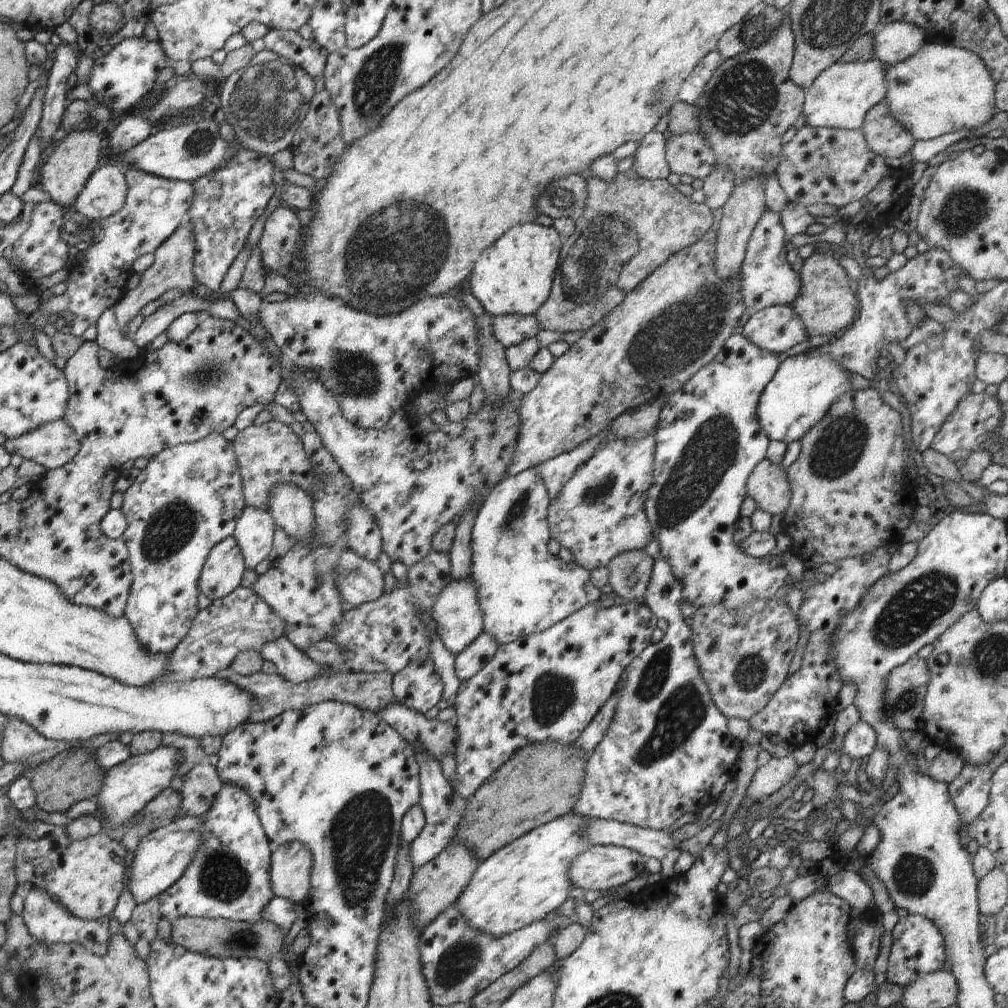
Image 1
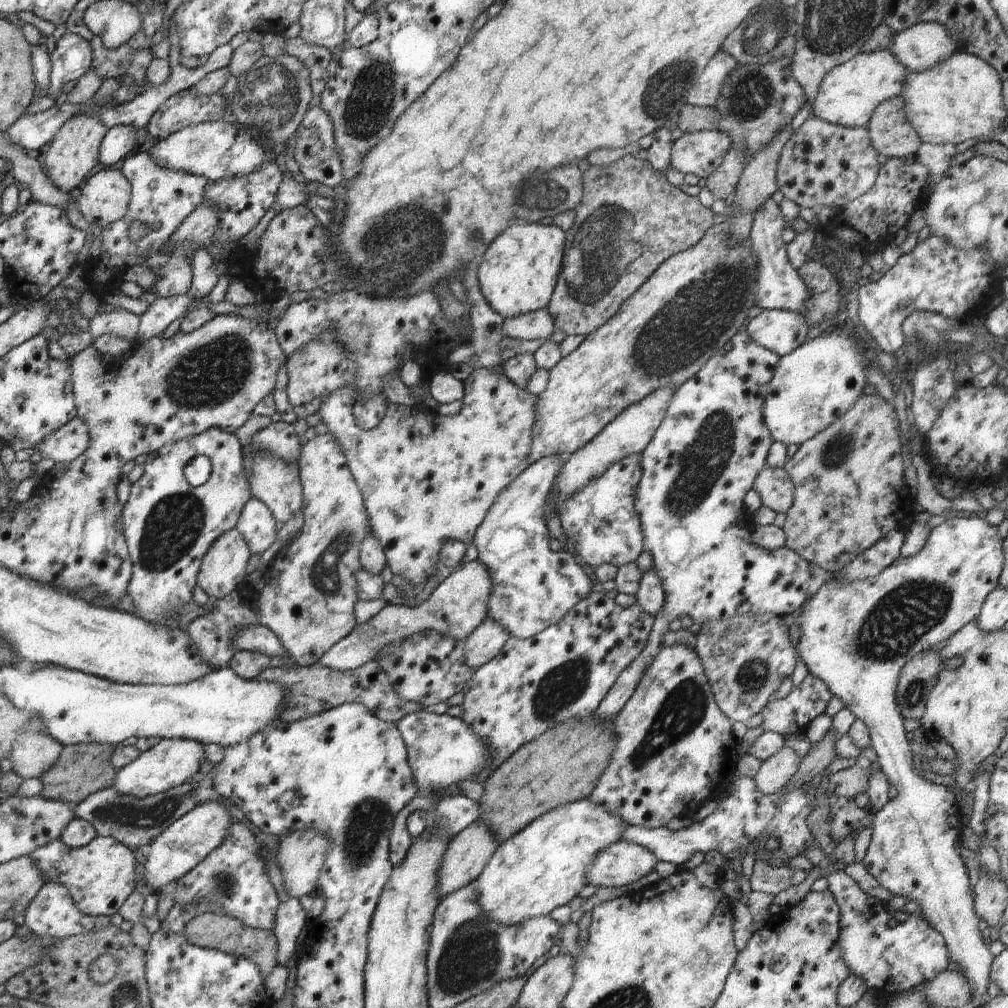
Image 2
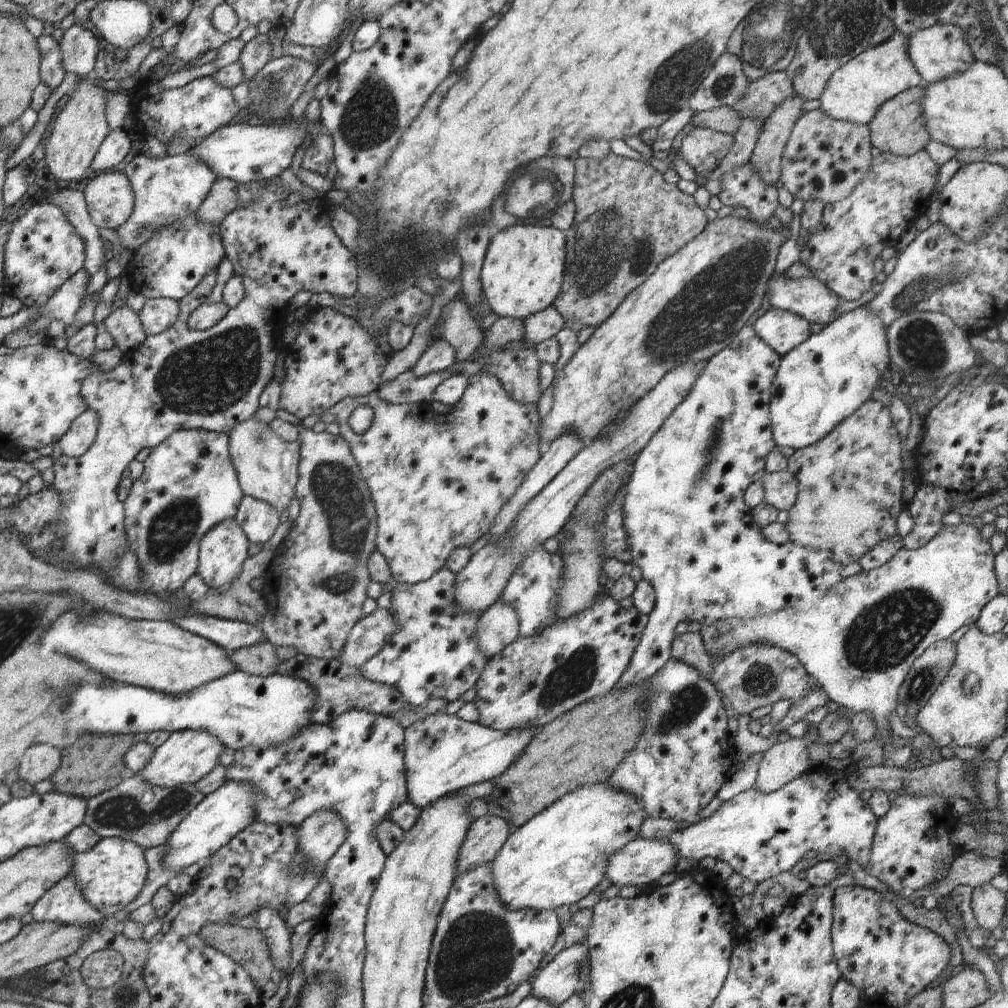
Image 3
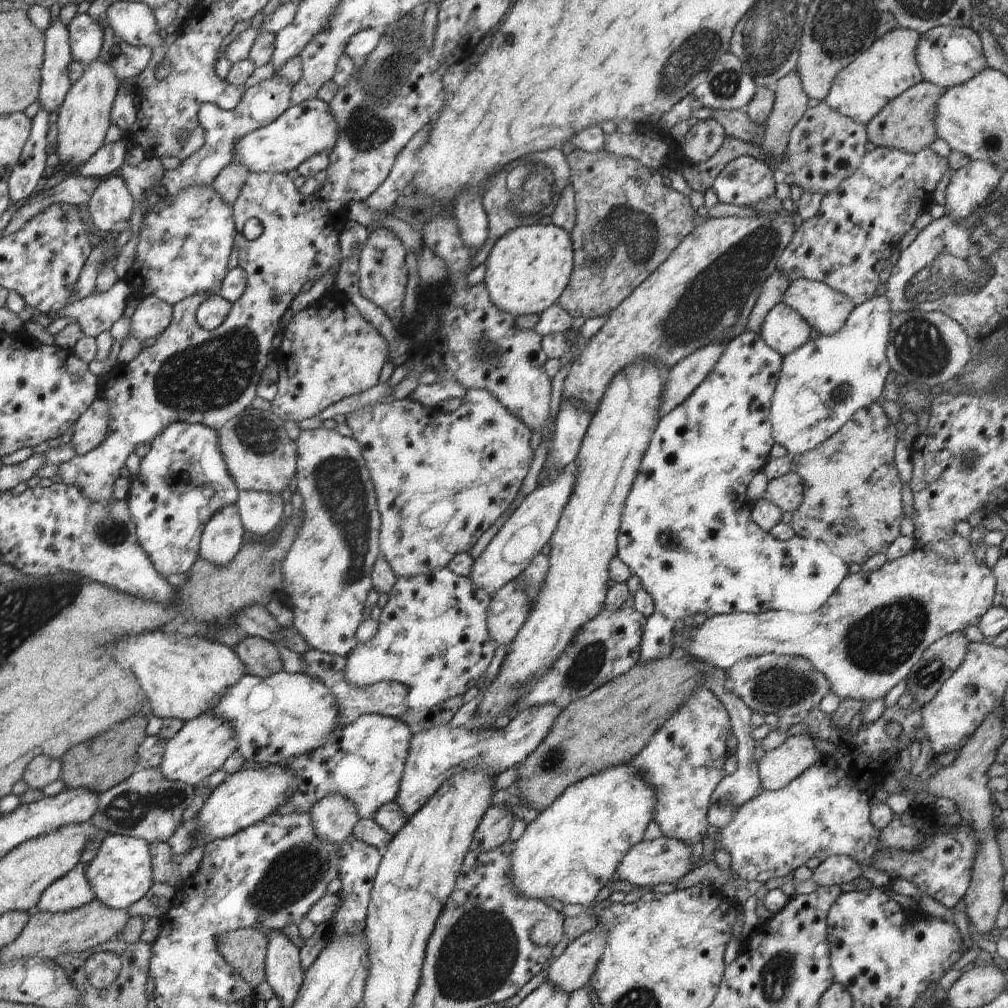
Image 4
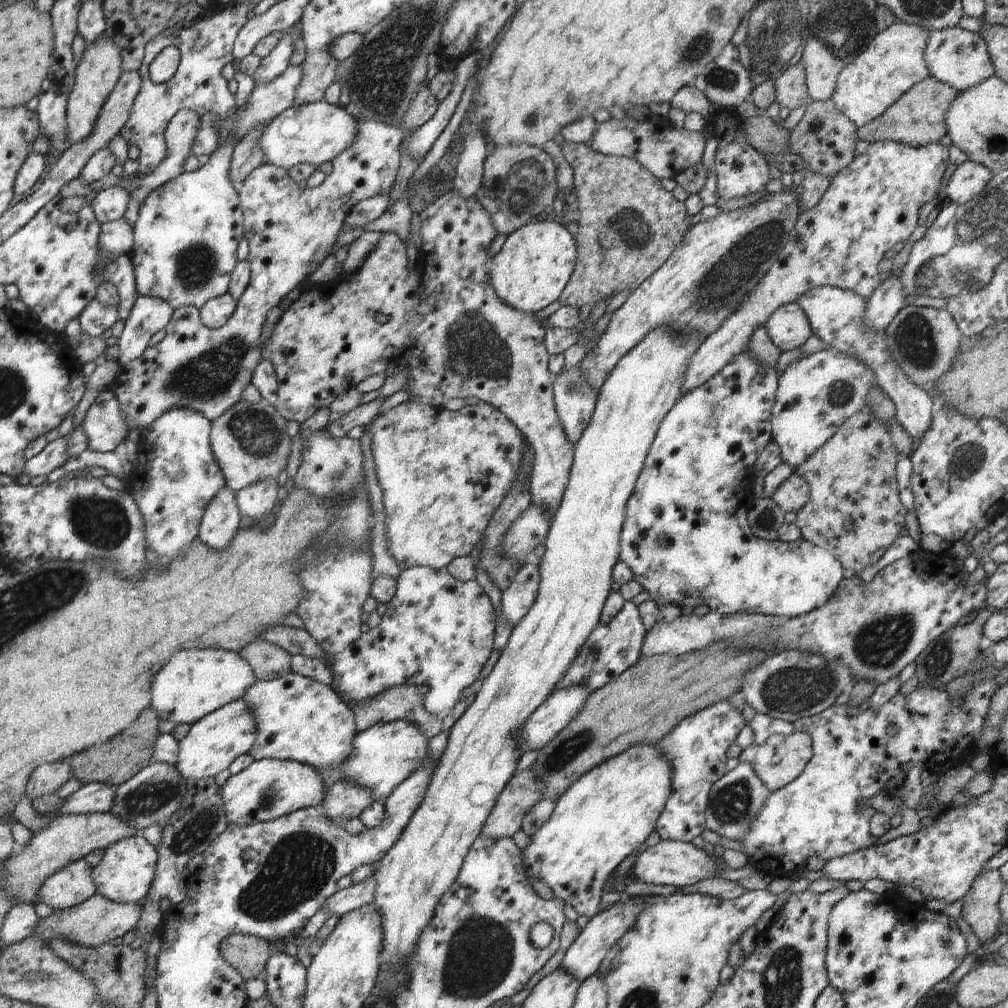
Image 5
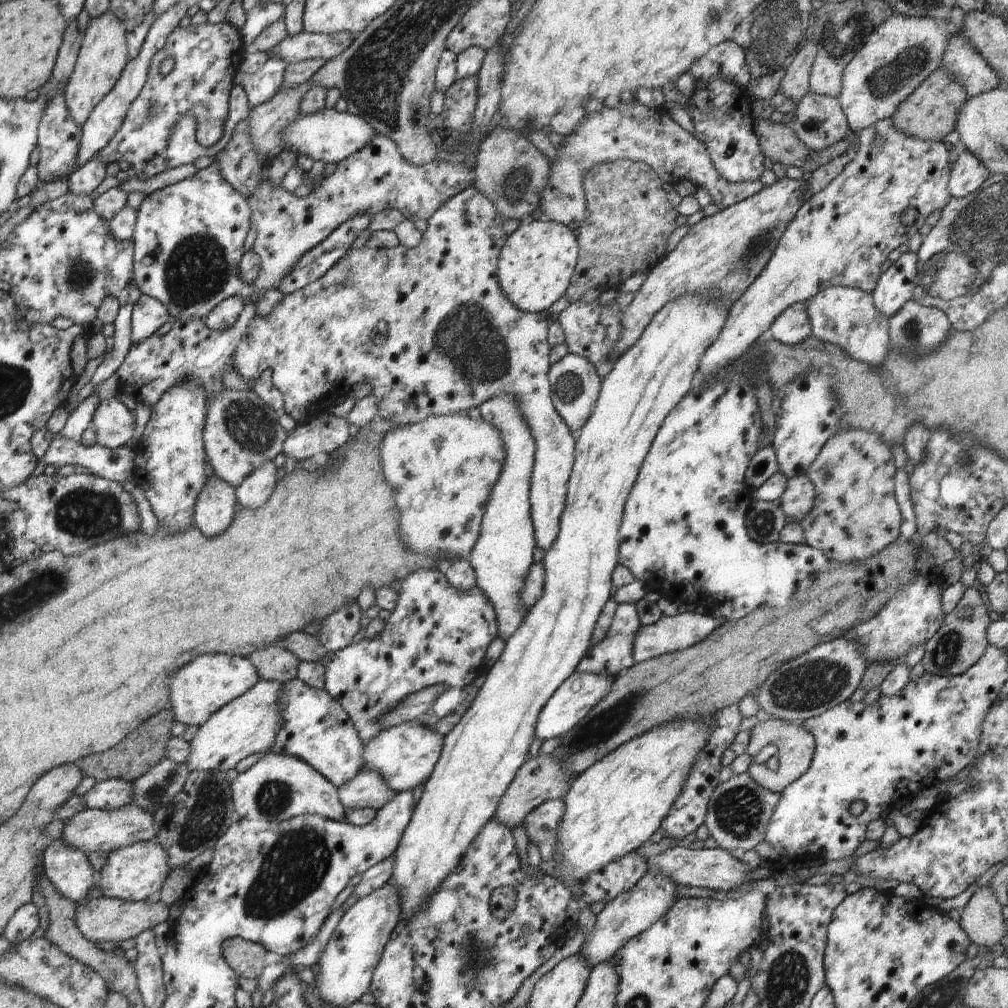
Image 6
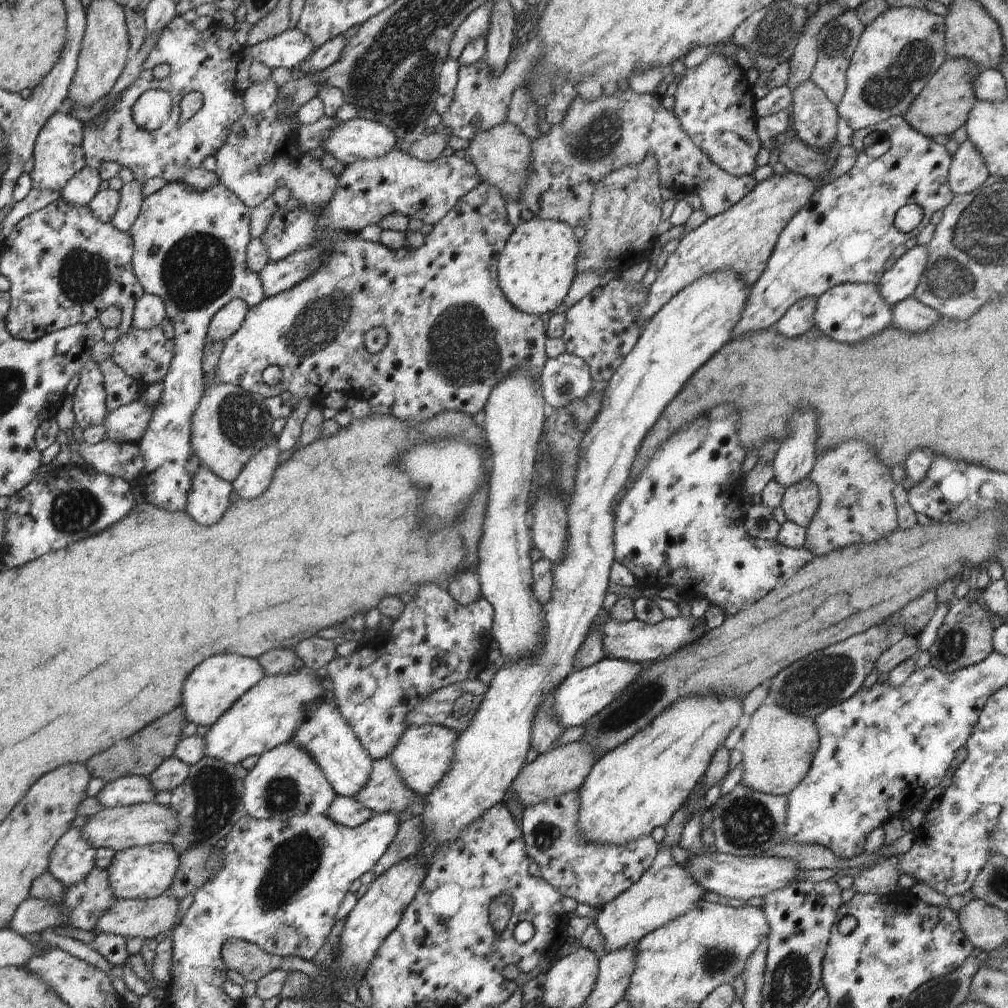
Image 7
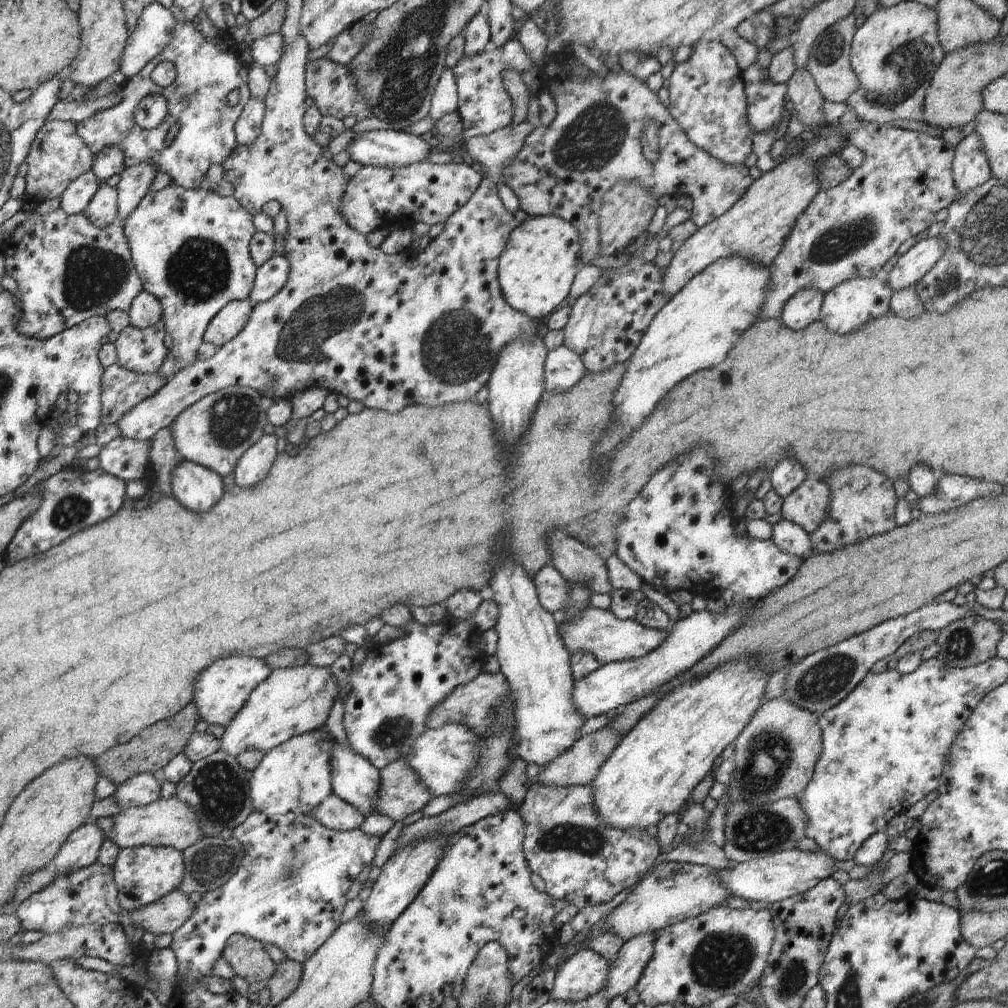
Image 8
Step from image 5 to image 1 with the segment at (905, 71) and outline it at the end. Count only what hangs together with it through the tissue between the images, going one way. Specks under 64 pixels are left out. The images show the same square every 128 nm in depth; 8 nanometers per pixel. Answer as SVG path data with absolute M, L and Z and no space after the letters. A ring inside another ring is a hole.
M878 58L866 62L840 62L830 65L805 90L802 114L814 127L856 129L864 124L866 113L886 98L886 64Z

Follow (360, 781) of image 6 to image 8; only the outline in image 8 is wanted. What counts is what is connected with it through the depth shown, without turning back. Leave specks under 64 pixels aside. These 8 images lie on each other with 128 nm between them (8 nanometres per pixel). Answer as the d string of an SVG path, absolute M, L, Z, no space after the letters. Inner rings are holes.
M400 759L380 772L380 790L374 808L395 821L404 821L407 816L421 811L436 796L420 782L418 774L410 768L407 760Z

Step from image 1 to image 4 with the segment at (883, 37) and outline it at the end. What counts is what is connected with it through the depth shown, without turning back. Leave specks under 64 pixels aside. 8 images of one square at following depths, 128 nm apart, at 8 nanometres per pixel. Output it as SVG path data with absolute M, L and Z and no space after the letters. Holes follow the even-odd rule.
M937 26L920 35L916 62L924 81L944 89L966 84L988 67L979 34L970 27Z

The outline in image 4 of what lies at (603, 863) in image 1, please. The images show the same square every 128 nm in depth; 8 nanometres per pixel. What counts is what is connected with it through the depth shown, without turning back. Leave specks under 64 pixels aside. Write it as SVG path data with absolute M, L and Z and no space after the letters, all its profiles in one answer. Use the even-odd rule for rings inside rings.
M662 836L657 840L633 845L616 868L616 877L634 887L656 886L663 883L674 883L691 871L691 847L677 839Z

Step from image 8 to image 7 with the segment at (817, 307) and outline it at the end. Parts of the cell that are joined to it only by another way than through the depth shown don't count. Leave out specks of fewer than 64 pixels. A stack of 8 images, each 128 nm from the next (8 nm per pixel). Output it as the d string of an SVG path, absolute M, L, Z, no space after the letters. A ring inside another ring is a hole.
M815 298L798 300L783 314L782 318L772 326L773 329L786 336L796 338L808 332L814 324L814 310L816 310Z

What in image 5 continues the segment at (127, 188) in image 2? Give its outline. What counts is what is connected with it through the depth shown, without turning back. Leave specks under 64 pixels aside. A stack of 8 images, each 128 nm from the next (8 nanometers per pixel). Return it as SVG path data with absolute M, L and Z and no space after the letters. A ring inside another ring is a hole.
M120 186L101 190L91 202L96 220L102 225L120 220L126 212L130 198L129 192Z

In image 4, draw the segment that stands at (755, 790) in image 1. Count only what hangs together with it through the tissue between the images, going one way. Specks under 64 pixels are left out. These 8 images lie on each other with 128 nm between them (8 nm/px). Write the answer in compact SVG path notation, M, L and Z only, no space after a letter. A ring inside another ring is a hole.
M796 735L787 738L780 748L765 753L764 758L761 758L757 764L760 785L763 791L776 791L780 788L785 788L792 780L800 776L802 772L816 765L819 752L808 736Z

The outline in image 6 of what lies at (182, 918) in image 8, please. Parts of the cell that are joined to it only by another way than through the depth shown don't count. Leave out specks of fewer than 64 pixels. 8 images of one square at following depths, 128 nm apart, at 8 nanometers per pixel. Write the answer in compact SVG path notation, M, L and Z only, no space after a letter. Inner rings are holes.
M100 897L88 899L86 904L75 905L75 922L78 930L84 938L94 944L98 942L120 942L128 938L136 938L138 934L152 930L158 924L167 922L169 918L169 906L161 900L148 904L145 901L130 902L130 900L120 900L112 897Z

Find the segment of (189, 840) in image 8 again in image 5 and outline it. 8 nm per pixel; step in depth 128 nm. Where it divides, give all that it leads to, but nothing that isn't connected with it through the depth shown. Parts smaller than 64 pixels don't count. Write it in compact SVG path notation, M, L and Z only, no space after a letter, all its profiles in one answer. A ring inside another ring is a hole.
M109 813L94 814L64 814L50 820L40 833L34 833L28 846L17 847L4 862L4 874L2 884L6 894L17 904L33 904L34 898L39 894L38 890L44 884L44 880L66 868L68 864L83 859L89 852L96 849L105 850L111 844L138 834L139 831L120 818Z

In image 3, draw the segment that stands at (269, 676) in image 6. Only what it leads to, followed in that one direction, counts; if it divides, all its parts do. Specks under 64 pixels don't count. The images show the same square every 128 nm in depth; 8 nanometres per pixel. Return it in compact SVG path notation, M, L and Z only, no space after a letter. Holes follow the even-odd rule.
M268 641L228 652L228 656L236 666L236 671L260 677L276 673L276 667L280 662L276 655L276 647Z

